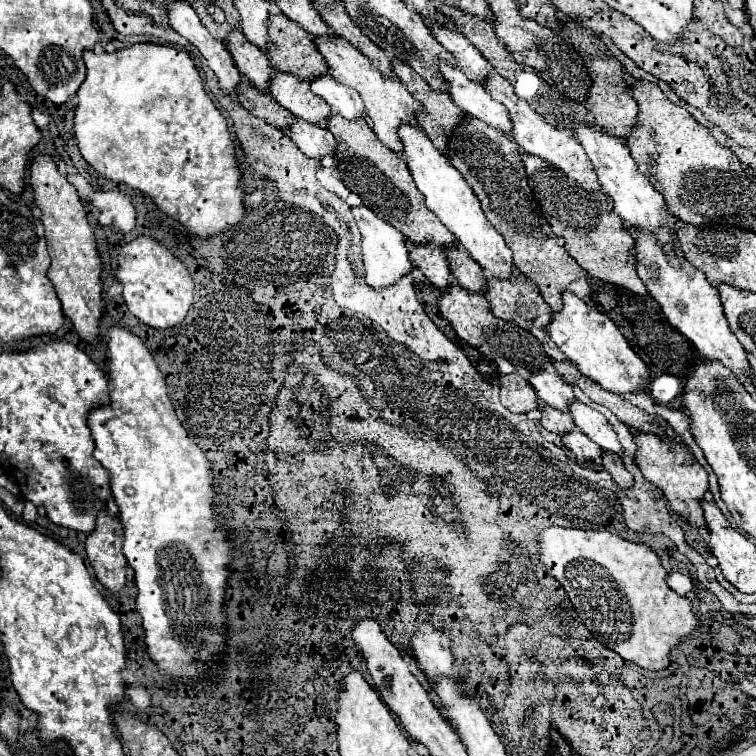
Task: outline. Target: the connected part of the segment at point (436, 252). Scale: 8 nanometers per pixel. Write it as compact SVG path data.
M411 246L413 264L427 276L427 280L439 290L447 290L451 286L453 274L449 268L449 260L443 256L437 246Z

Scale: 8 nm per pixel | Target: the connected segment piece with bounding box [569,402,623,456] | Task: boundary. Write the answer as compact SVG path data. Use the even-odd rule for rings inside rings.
M573 402L569 406L569 412L571 412L575 424L581 428L583 434L587 434L603 450L623 456L623 446L617 438L617 432L613 432L613 428L609 426L607 418L601 412L585 406L583 402Z

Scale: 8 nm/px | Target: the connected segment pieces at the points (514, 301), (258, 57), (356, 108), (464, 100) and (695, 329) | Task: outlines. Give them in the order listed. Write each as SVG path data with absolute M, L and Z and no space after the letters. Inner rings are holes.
M515 270L509 280L497 280L495 276L487 278L487 288L487 298L497 318L525 330L531 330L533 326L545 330L549 326L553 318L549 304L541 298L537 286L533 286L519 270Z
M233 30L233 36L229 36L229 42L225 44L227 50L231 52L235 66L239 72L263 94L269 94L269 82L271 82L271 62L265 56L263 50L253 46L241 30Z
M321 76L321 78L313 80L311 90L319 98L323 98L333 108L333 112L341 114L343 118L347 118L347 120L367 118L361 96L357 92L353 92L351 88L339 84L337 80L333 80L331 76Z
M441 64L441 72L449 82L447 92L463 112L513 136L513 122L509 118L507 108L493 100L483 84L467 80L459 68L451 68L447 64Z
M637 232L633 236L635 236L635 254L637 254L637 274L647 286L649 294L659 302L669 324L693 342L701 358L719 360L737 378L751 382L753 370L745 356L745 348L729 330L717 288L705 280L703 272L693 268L681 256L677 256L677 252L663 252L655 240L649 240L649 236L641 236Z

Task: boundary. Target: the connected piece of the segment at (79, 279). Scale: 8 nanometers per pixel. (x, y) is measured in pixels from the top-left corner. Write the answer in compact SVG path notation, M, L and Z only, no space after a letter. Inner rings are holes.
M37 154L31 162L29 184L33 188L35 204L41 210L41 222L45 226L47 250L51 256L51 266L47 278L53 282L57 296L63 304L63 312L71 318L75 330L81 338L95 344L99 336L99 316L103 312L101 298L101 260L97 254L97 242L93 230L87 222L87 212L77 190L67 182L65 176L57 172L55 162L47 154Z

